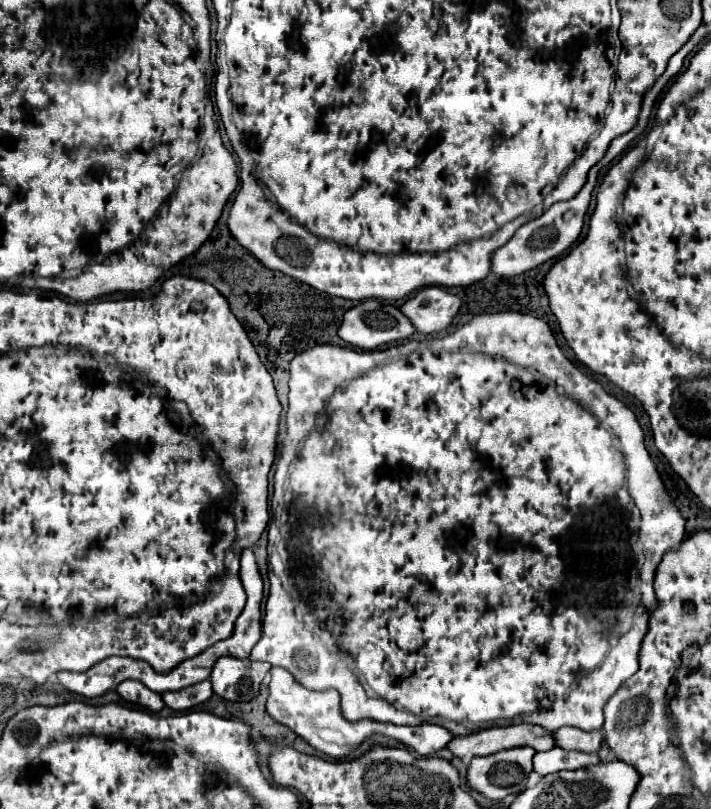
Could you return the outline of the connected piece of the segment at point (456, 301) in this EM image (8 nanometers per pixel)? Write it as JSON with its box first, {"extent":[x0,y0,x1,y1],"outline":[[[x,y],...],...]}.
{"extent":[400,286,460,334],"outline":[[[428,286],[402,304],[400,310],[410,318],[418,332],[438,334],[452,324],[460,310],[460,298],[438,286],[434,286],[434,290]]]}

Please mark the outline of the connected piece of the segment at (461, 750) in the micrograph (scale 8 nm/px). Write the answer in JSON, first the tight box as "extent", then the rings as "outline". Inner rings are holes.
{"extent":[448,724,554,760],"outline":[[[512,724],[512,726],[494,726],[488,730],[472,732],[466,736],[456,736],[448,748],[468,760],[470,756],[488,756],[500,750],[516,748],[516,746],[532,746],[534,750],[552,750],[554,738],[550,730],[534,724]]]}

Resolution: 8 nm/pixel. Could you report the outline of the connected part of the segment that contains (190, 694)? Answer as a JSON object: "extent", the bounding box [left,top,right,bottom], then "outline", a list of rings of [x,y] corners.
{"extent":[162,680,212,712],"outline":[[[204,680],[194,686],[188,686],[180,692],[164,692],[162,700],[166,702],[168,708],[172,708],[176,712],[184,712],[184,710],[190,710],[190,708],[206,702],[210,696],[212,696],[212,686],[208,680]]]}

